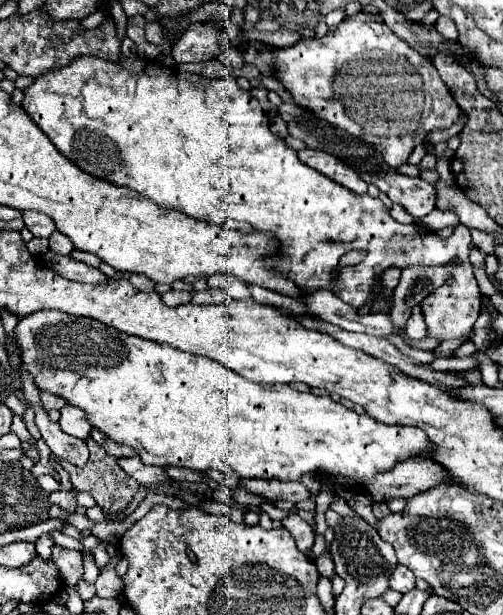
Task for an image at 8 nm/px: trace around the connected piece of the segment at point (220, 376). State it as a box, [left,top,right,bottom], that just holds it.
[16,310,432,486]

